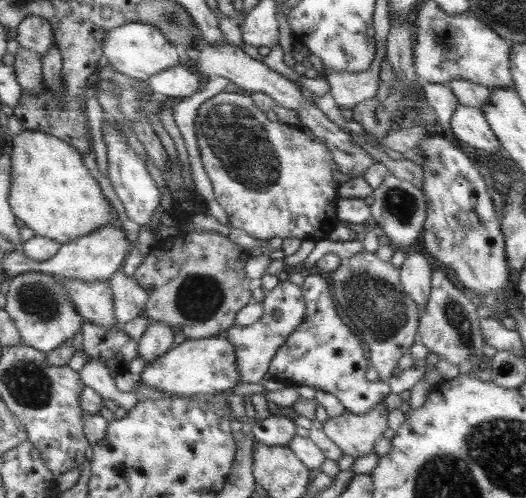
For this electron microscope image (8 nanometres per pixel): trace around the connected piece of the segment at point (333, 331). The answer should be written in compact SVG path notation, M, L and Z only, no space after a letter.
M329 274L307 275L300 286L307 304L304 321L289 336L270 362L270 374L275 379L293 385L315 386L333 394L343 408L353 414L363 414L390 392L386 382L365 380L365 350L357 335L351 334L339 315Z

